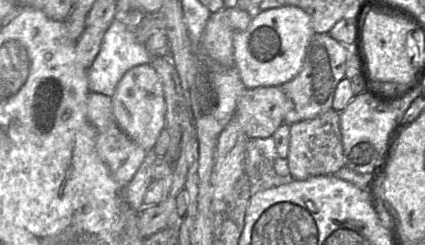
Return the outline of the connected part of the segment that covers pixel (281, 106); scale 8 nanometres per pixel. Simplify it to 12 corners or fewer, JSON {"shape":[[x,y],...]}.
{"shape":[[280,86],[247,89],[235,116],[245,135],[271,138],[293,102]]}

